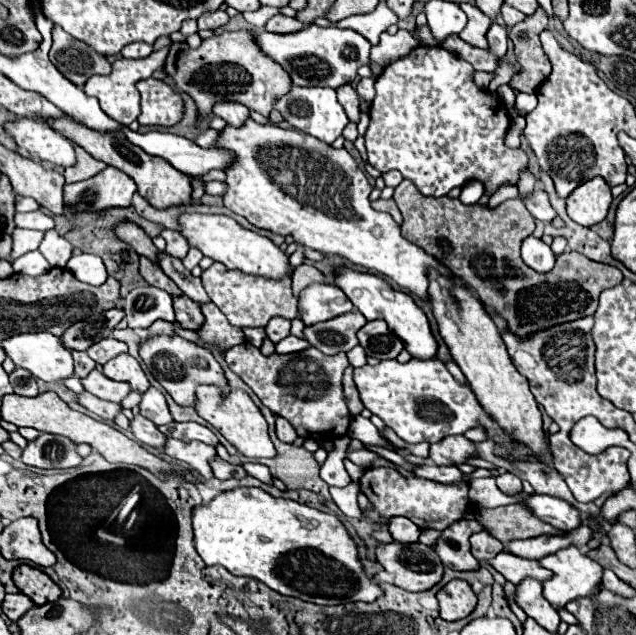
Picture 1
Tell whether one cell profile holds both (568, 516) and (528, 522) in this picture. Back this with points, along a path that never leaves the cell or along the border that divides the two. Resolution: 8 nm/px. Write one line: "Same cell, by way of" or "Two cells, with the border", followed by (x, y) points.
Two cells, with the border (523, 502), (533, 511), (535, 516), (566, 533)

